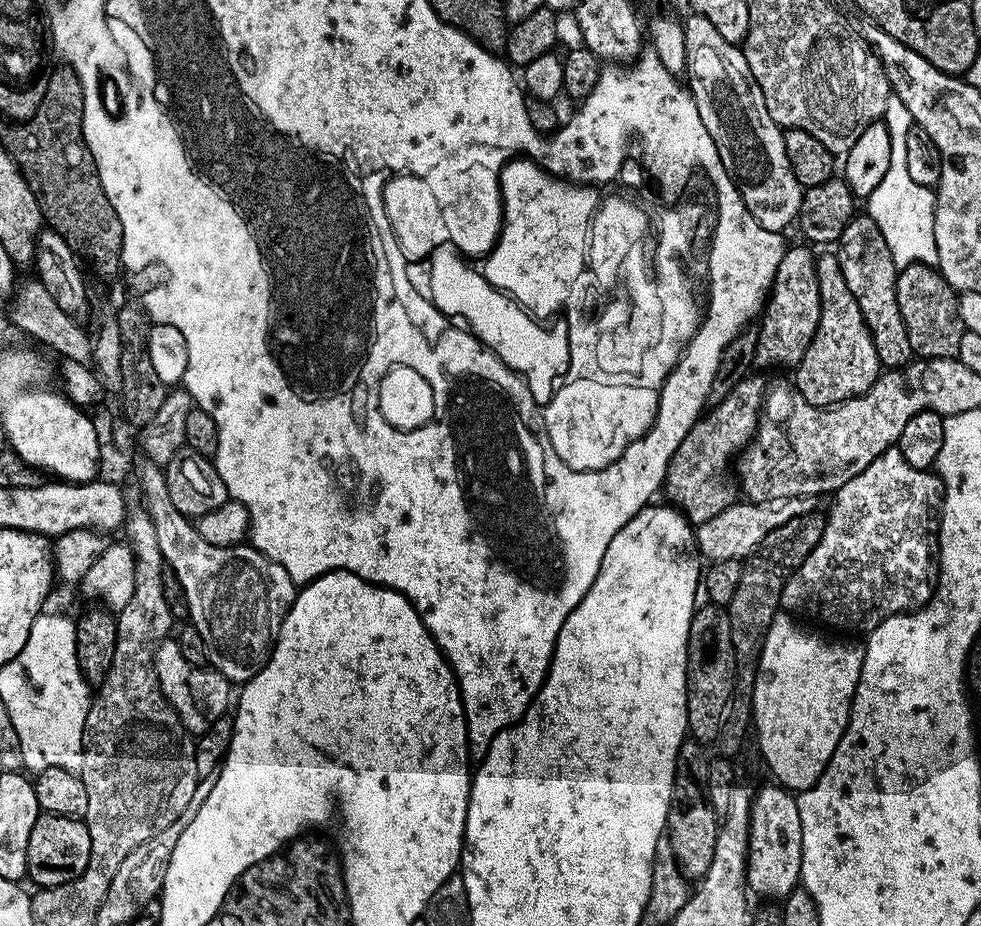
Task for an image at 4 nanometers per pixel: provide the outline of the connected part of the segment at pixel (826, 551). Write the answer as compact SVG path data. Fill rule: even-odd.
M899 447L887 448L866 470L834 493L832 513L827 513L822 542L810 550L806 562L789 576L780 595L785 613L809 621L821 620L844 632L872 632L886 618L901 612L914 612L922 601L936 591L940 557L938 533L942 507L942 485L935 471L915 468L902 458Z

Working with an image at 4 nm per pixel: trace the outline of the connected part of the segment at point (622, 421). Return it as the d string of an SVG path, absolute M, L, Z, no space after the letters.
M582 380L563 383L542 410L544 427L554 452L575 472L593 472L616 461L628 444L652 428L660 405L657 389L635 384L612 385L608 380L596 380L589 384L588 393Z

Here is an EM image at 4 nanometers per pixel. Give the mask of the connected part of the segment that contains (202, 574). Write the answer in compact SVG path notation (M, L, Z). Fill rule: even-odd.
M147 458L141 459L135 465L134 472L140 475L140 488L144 491L143 505L154 522L154 530L158 533L158 546L164 555L164 563L173 567L178 582L185 592L186 602L189 606L188 620L206 642L208 651L208 664L215 671L221 672L230 682L246 682L254 678L266 666L272 657L272 647L280 633L284 616L296 601L298 585L270 558L266 558L257 548L247 543L235 544L233 548L214 546L206 542L198 534L195 523L189 517L183 516L170 502L170 490L166 490L164 468Z

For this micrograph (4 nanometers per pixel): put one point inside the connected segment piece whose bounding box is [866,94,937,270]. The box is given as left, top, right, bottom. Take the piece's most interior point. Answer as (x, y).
(904, 210)

